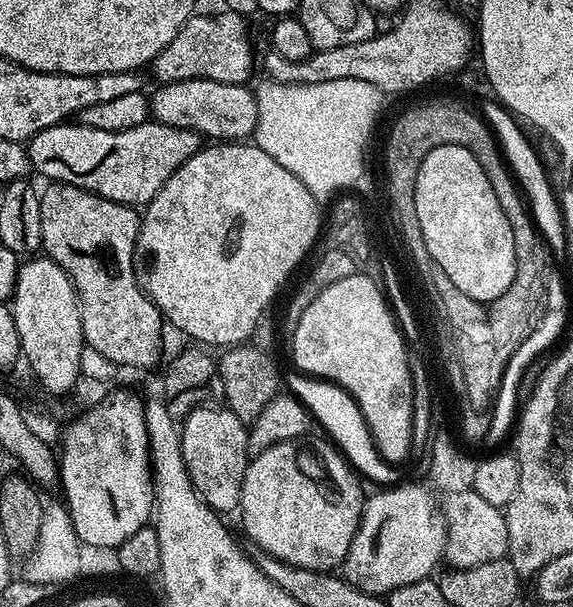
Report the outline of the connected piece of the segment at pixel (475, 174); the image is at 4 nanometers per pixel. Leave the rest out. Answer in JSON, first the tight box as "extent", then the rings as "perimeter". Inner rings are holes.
{"extent":[414,145,515,303],"perimeter":[[[438,145],[426,153],[414,185],[414,209],[420,216],[422,234],[428,235],[429,257],[462,293],[489,303],[510,289],[515,273],[513,230],[470,149]]]}

